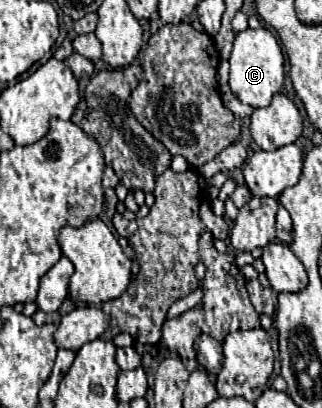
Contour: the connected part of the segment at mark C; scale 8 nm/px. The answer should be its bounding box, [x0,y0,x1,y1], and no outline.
[228,29,284,107]

